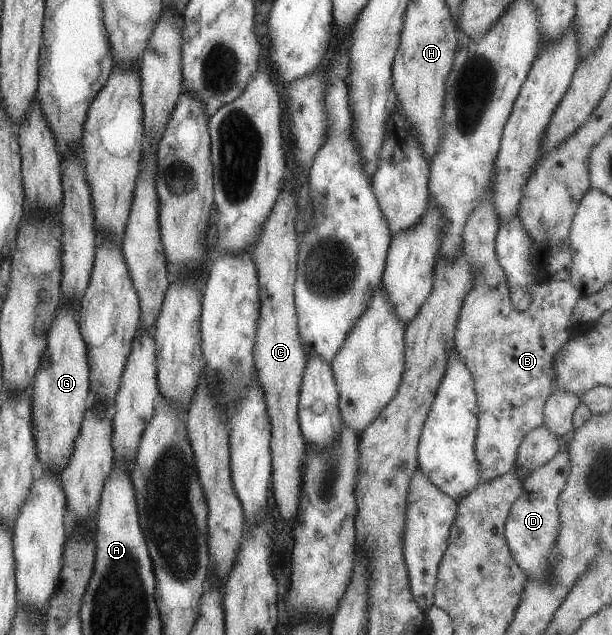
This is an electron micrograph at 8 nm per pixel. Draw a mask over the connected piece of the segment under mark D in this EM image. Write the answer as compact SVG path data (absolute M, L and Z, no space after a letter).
M566 448L557 450L556 454L544 464L532 469L521 482L518 498L510 505L508 516L503 526L504 538L516 564L525 572L528 579L546 579L549 573L547 556L557 535L556 499L567 481L570 459Z

